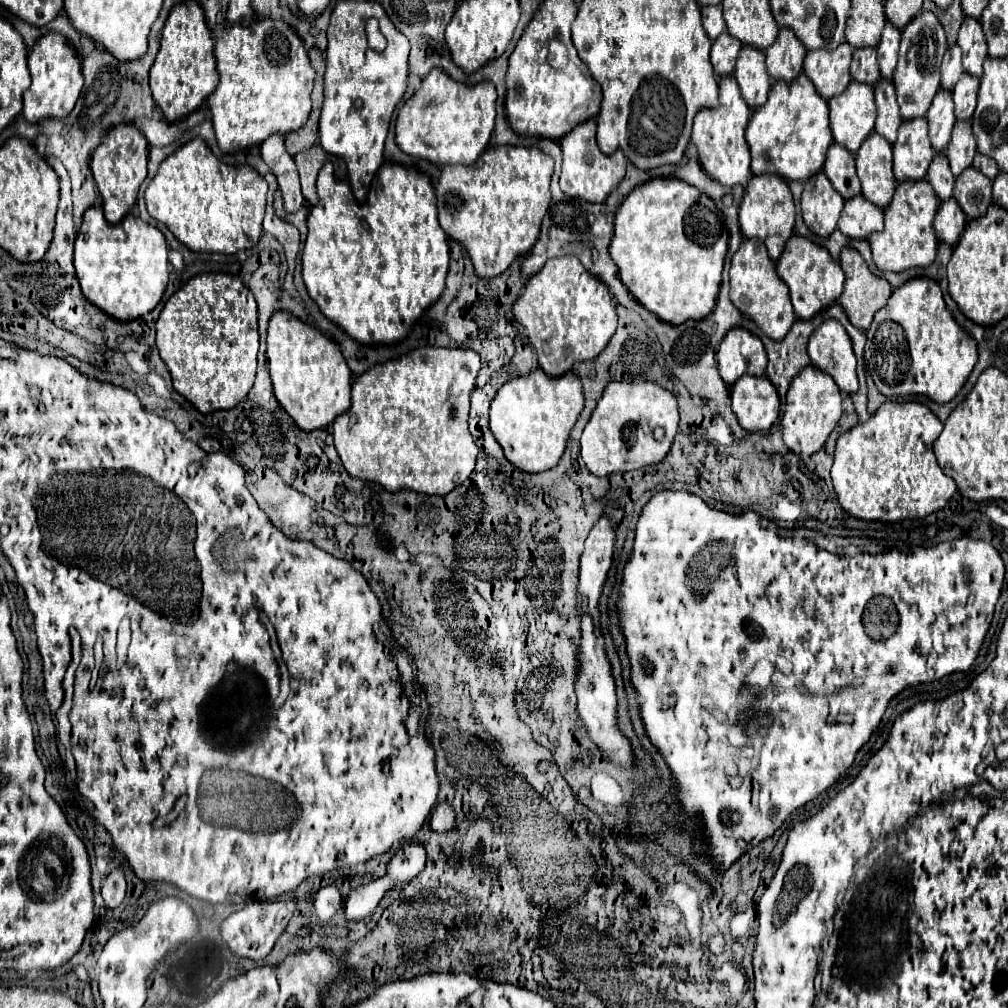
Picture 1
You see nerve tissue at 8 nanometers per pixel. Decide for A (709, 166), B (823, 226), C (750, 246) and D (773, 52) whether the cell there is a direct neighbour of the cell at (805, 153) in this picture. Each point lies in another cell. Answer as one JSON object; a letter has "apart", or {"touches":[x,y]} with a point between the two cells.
{"A":{"touches":[747,143]},"B":{"touches":[813,175]},"C":"apart","D":{"touches":[788,82]}}

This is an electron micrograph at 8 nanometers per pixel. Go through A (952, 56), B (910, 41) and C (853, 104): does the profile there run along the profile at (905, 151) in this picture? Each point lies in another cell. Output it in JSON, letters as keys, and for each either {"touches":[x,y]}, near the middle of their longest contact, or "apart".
{"A":"apart","B":{"touches":[913,117]},"C":"apart"}

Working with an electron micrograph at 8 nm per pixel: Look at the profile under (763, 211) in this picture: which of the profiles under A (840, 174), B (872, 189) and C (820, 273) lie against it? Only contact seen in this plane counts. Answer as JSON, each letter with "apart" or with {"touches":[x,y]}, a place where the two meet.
{"A":"apart","B":"apart","C":{"touches":[784,247]}}

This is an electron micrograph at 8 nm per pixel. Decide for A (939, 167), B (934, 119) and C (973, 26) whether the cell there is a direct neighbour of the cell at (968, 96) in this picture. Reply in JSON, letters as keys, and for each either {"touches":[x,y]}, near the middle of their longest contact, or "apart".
{"A":"apart","B":{"touches":[952,106]},"C":{"touches":[971,75]}}

